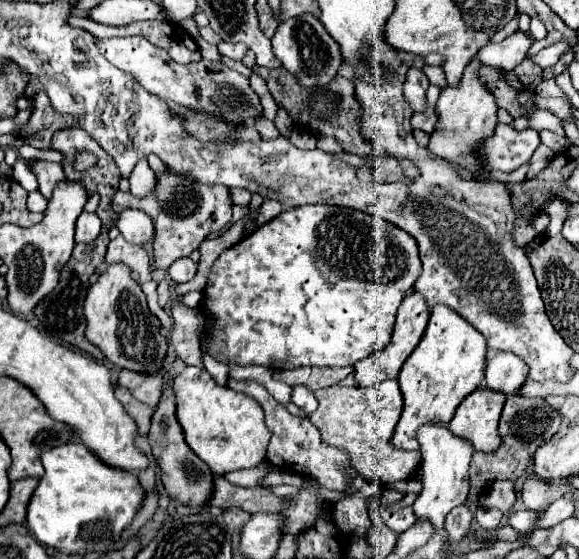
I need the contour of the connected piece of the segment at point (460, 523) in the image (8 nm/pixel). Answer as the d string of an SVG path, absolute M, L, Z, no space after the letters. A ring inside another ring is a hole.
M468 506L454 508L446 518L446 530L450 534L450 540L460 540L470 530L470 510Z

